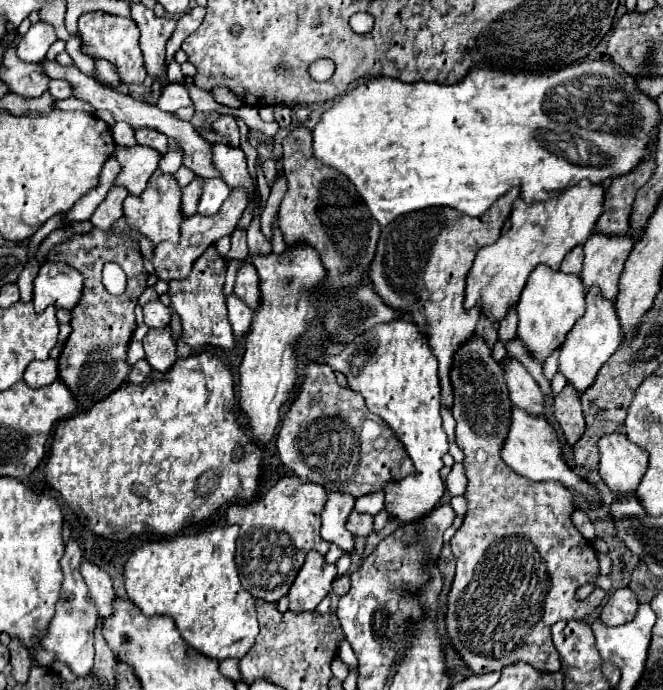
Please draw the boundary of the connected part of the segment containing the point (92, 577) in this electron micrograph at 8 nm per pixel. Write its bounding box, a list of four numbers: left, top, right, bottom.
[80,562,116,618]

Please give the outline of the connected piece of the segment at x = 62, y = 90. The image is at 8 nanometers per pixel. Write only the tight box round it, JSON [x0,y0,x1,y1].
[48,80,74,100]

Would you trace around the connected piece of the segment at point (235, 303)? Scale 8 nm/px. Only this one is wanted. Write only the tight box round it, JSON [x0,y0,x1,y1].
[226,292,254,338]

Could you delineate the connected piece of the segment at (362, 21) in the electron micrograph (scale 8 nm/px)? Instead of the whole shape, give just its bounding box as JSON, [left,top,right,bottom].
[350,12,374,34]

